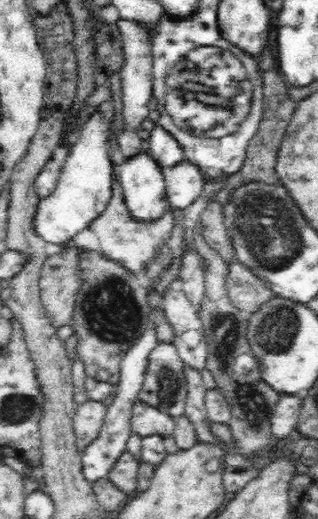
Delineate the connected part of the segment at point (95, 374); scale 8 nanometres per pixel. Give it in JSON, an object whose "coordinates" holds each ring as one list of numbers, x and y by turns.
{"coordinates":[[86,250,81,261,85,283,77,293,77,303,72,314,71,323,74,333,78,336,77,355,86,363,86,374,95,380,116,384,119,381,119,367,124,353,143,335,150,326,151,307,148,302,147,289,139,285,120,263,105,258,97,251]]}

